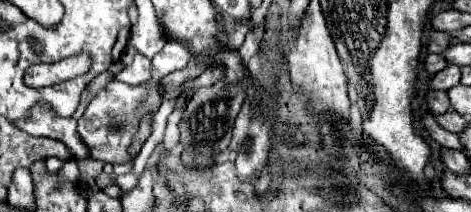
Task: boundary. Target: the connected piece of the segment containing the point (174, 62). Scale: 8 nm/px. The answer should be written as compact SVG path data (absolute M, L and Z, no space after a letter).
M167 40L165 48L153 58L151 62L151 76L145 82L149 90L153 90L155 86L161 86L163 76L181 70L187 66L187 62L191 60L191 52L185 48L185 44L177 42L177 40Z

